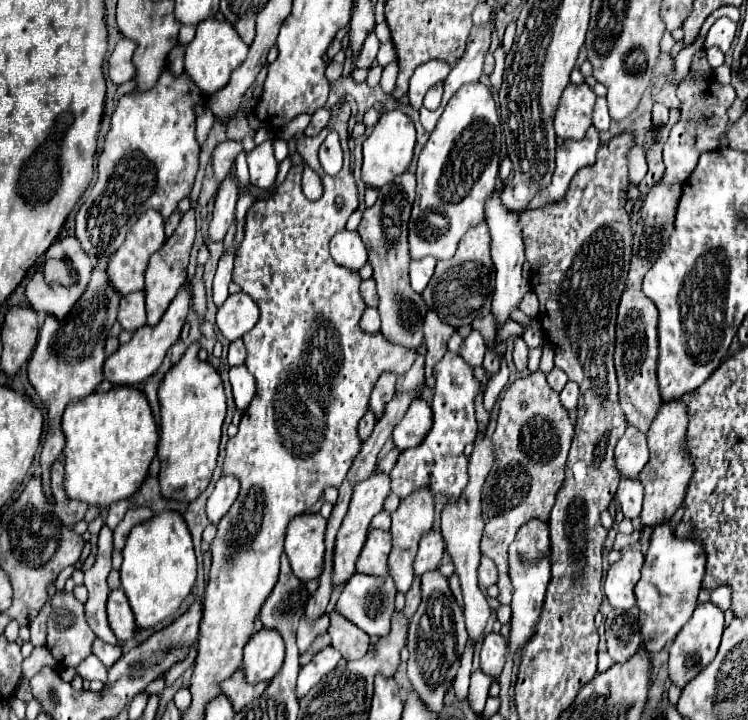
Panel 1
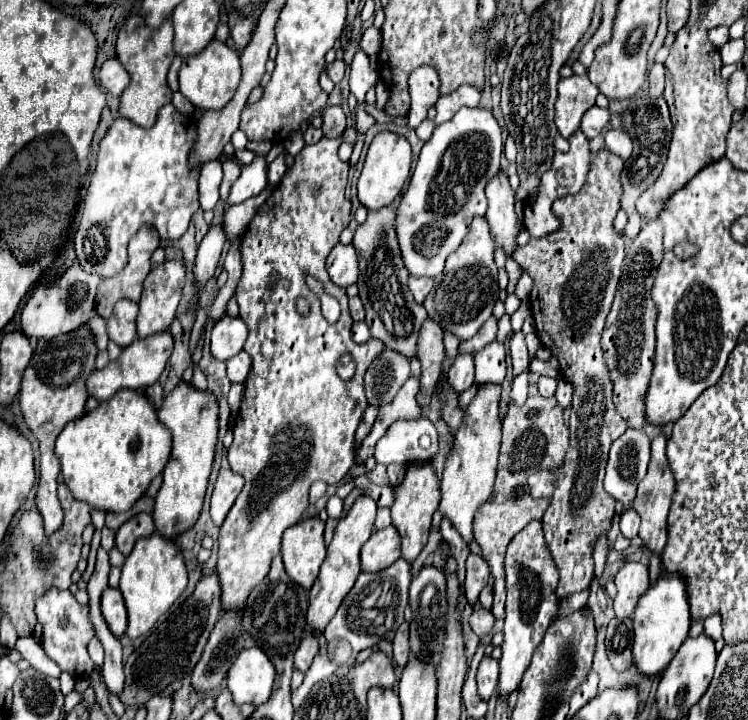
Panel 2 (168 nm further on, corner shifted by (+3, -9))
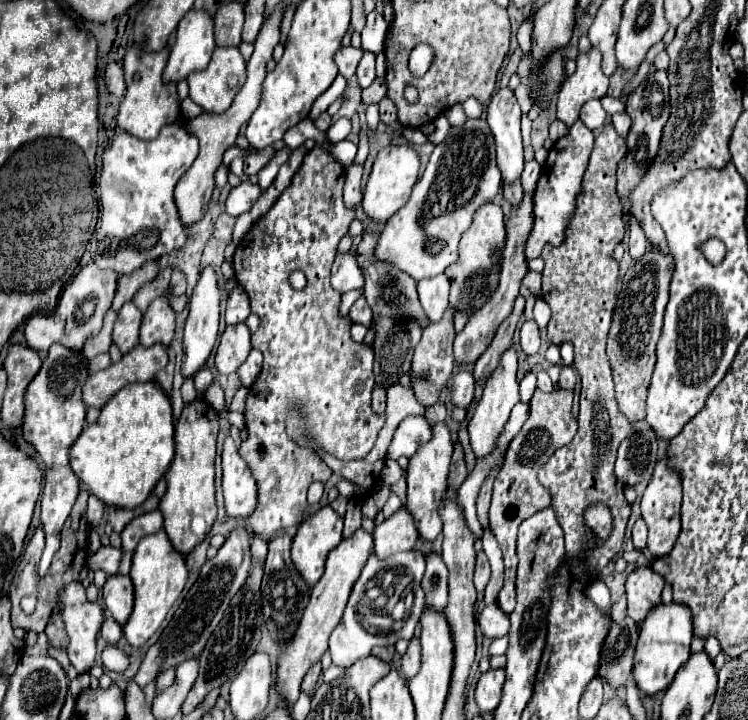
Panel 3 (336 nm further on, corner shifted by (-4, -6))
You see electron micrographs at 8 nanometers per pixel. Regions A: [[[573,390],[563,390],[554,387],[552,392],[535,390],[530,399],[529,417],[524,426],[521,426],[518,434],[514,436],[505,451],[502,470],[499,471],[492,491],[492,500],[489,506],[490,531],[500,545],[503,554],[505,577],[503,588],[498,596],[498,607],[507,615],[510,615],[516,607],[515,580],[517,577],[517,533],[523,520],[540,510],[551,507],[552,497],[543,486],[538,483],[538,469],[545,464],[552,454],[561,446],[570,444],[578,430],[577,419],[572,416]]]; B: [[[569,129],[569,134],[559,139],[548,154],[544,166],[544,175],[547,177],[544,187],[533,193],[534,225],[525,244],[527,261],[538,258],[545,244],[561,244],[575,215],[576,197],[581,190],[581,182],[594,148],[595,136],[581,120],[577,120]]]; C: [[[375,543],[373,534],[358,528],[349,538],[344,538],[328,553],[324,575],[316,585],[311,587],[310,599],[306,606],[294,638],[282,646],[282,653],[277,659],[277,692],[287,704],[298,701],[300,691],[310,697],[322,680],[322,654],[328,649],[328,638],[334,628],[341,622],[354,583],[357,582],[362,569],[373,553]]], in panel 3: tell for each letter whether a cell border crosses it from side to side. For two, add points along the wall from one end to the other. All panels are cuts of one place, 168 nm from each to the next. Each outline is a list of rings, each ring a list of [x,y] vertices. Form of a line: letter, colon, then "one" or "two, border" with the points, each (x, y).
A: one
B: one
C: two, border (319, 661), (304, 674), (300, 684), (301, 690)

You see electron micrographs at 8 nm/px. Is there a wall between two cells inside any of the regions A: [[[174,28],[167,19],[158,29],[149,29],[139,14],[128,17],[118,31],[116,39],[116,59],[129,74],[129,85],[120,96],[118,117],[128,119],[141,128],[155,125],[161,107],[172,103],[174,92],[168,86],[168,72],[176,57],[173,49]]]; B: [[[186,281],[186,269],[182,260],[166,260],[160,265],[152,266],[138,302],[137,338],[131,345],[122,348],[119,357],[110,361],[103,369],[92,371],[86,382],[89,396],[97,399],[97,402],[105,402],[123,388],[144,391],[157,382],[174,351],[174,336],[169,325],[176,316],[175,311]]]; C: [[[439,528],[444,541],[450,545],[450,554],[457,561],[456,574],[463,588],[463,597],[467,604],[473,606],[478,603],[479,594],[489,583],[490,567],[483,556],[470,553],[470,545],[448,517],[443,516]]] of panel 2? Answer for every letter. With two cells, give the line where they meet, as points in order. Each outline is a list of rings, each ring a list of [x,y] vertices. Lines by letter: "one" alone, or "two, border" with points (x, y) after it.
A: one
B: two, border (169, 330), (167, 329), (144, 338), (137, 338)
C: two, border (470, 553), (465, 560), (465, 574), (461, 585)

